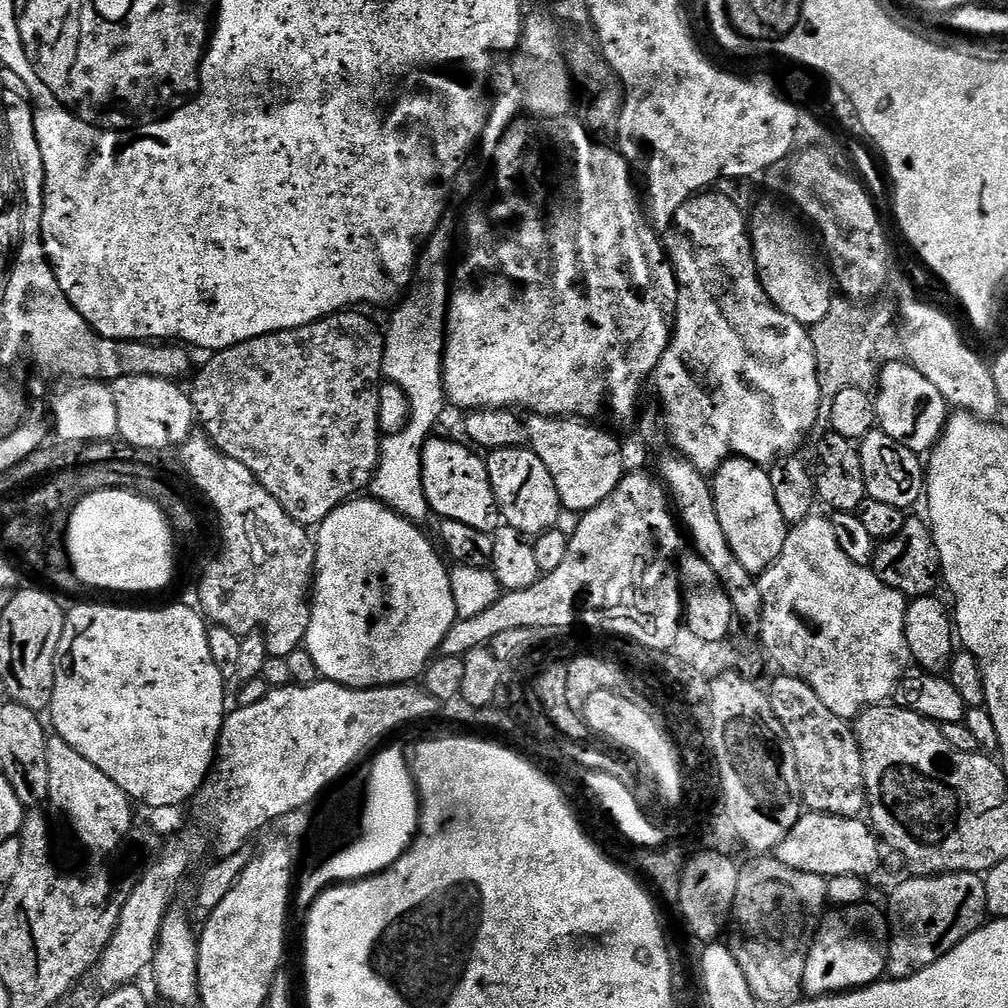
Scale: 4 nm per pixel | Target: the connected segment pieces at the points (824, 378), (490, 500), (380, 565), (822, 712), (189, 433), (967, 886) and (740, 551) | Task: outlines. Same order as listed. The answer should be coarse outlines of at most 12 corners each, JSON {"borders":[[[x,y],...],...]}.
{"borders":[[[833,299],[811,325],[817,441],[842,390],[872,392],[905,355],[884,299]],[[429,439],[422,490],[440,520],[498,531],[485,457]],[[375,498],[315,529],[306,647],[415,681],[458,621],[445,557]],[[802,678],[768,701],[794,746],[805,809],[868,806],[853,725]],[[111,381],[118,436],[176,450],[198,421],[177,381]],[[984,876],[892,892],[888,971],[910,978],[985,923]],[[734,456],[711,485],[730,550],[754,574],[790,527],[767,471]]]}

